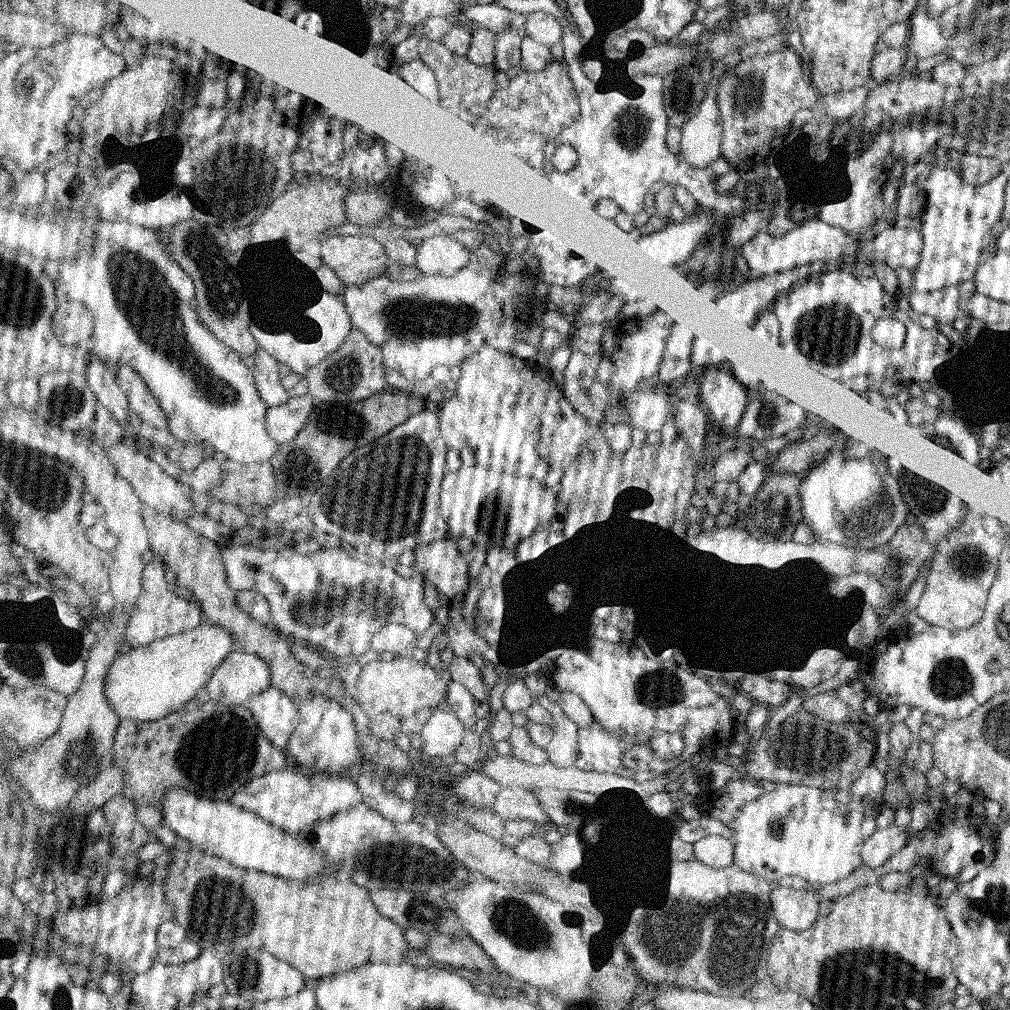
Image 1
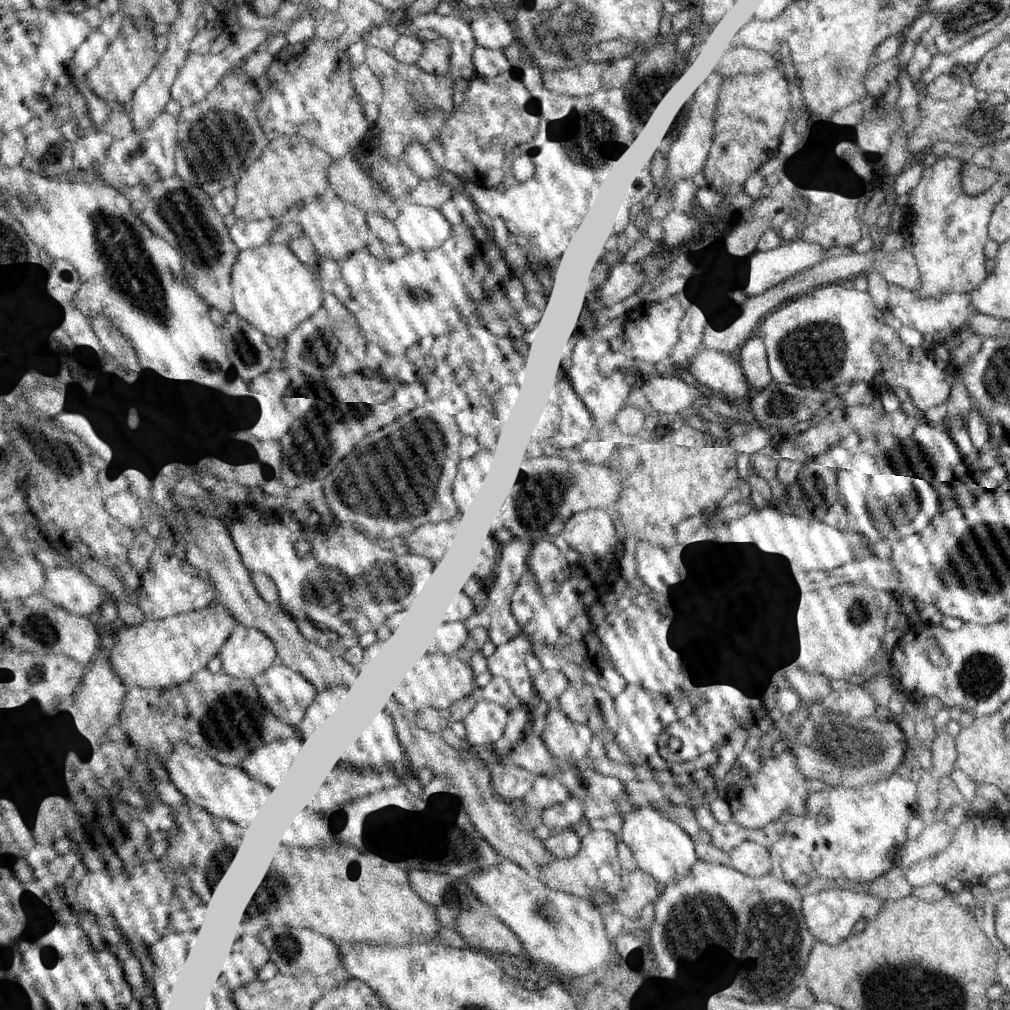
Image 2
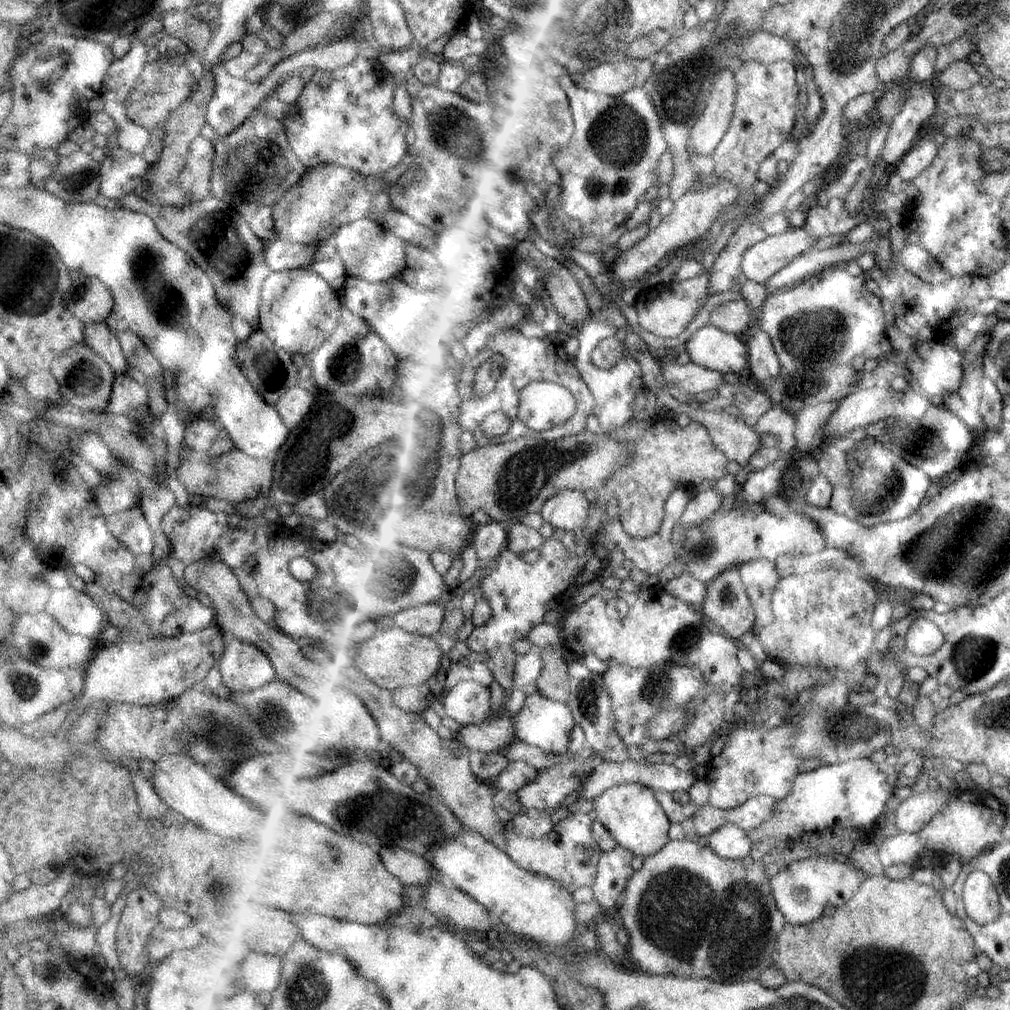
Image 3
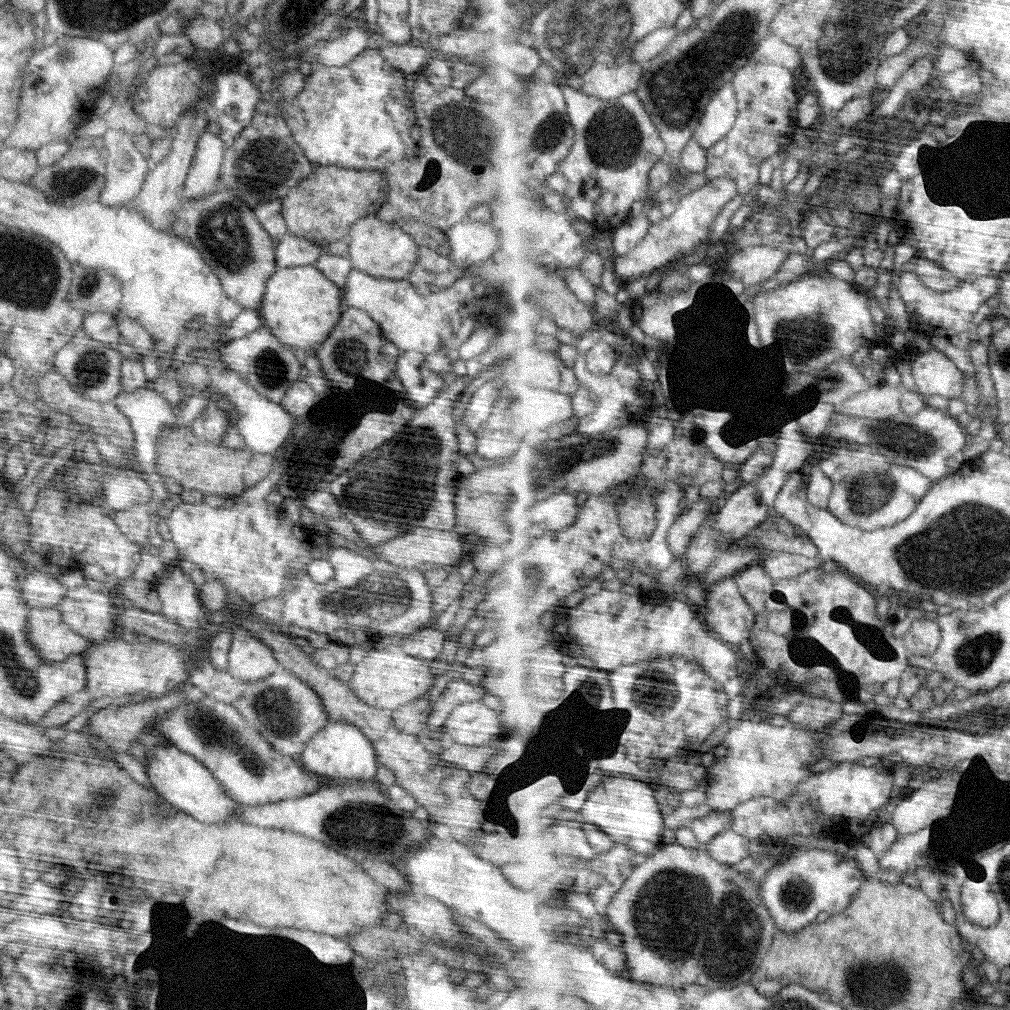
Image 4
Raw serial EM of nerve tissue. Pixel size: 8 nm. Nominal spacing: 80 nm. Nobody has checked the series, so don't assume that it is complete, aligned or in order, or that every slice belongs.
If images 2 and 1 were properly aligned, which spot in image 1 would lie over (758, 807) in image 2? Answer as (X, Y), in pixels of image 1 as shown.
(727, 807)

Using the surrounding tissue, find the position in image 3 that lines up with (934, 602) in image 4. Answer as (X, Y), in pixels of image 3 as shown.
(939, 599)

